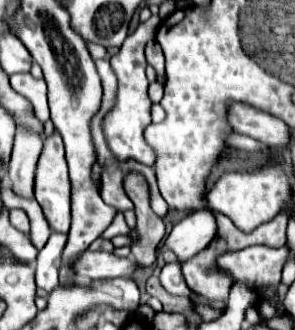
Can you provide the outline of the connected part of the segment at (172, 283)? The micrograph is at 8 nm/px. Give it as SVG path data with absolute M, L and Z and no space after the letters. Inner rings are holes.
M179 261L166 264L160 273L161 284L170 294L176 296L190 296L190 288L182 278L181 263Z

